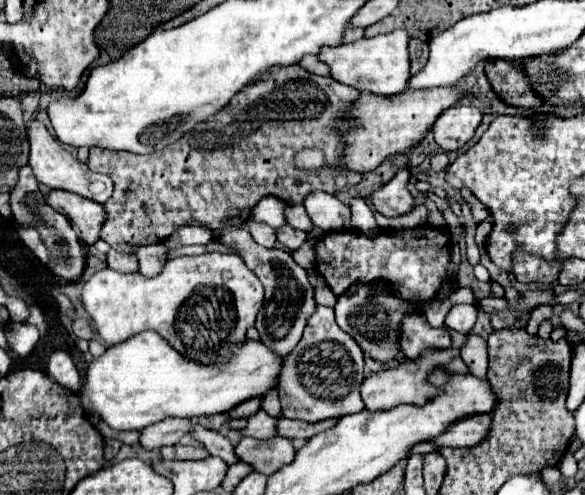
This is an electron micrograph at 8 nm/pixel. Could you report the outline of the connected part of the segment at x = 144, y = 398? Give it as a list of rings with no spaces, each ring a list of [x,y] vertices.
[[[142,331],[126,343],[108,347],[100,357],[86,365],[82,385],[76,397],[86,415],[94,411],[100,421],[112,429],[126,431],[158,423],[166,417],[200,417],[218,411],[228,411],[250,395],[262,397],[276,381],[282,359],[258,341],[246,339],[242,347],[234,347],[238,355],[226,367],[202,367],[182,359],[156,331]]]

